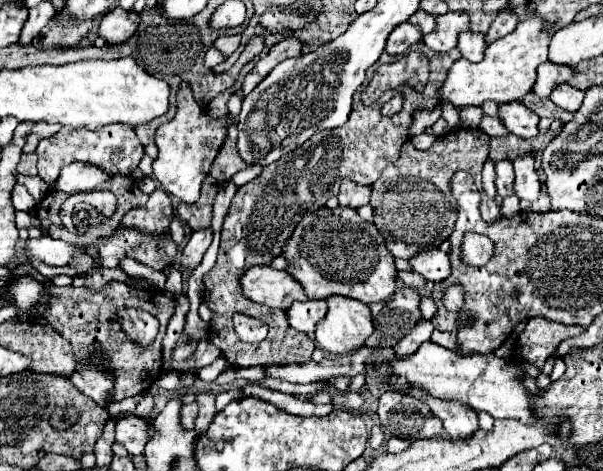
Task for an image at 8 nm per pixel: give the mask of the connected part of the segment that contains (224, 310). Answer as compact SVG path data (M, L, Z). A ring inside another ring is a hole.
M457 48L443 52L443 54L433 52L433 50L425 50L425 52L431 62L431 76L429 76L429 82L427 82L427 88L423 94L415 94L410 86L403 85L397 90L388 90L379 102L375 102L371 106L361 104L361 92L371 81L375 70L381 64L392 62L401 56L383 52L379 60L367 69L365 81L353 95L349 120L341 128L331 130L327 138L319 138L319 134L311 136L297 150L291 150L285 156L281 156L277 162L263 166L263 172L255 180L237 188L231 208L223 222L217 262L211 268L211 272L207 272L203 278L203 284L205 284L203 300L207 300L207 306L213 312L211 326L209 326L209 340L223 352L223 356L229 364L249 368L249 366L257 366L257 364L289 364L289 362L305 364L311 360L315 342L307 334L293 330L285 318L285 312L277 312L273 308L267 308L267 306L247 300L245 294L241 294L241 290L239 290L239 276L249 266L255 266L255 264L267 266L275 256L279 256L281 246L285 244L285 238L291 236L297 222L305 214L325 206L325 202L331 198L331 194L337 196L343 178L349 178L361 186L371 186L373 182L377 182L381 172L399 158L399 150L409 138L409 128L413 124L415 110L439 106L439 102L441 102L439 90L447 78L447 72L453 66L453 62L461 58L461 52ZM398 94L404 96L401 114L397 112L389 118L381 116L379 114L381 106ZM235 312L241 312L241 314L247 314L247 316L253 316L253 318L259 318L261 322L265 322L269 326L267 340L263 340L259 344L241 342L235 336L235 330L231 324L231 316Z

